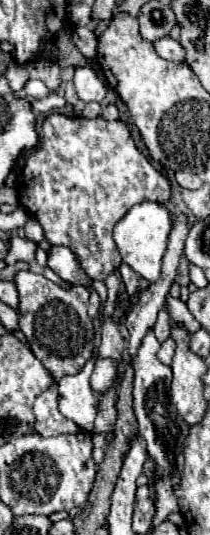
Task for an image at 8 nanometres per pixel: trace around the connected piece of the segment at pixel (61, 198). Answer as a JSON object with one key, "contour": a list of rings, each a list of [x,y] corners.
{"contour":[[[59,113],[43,121],[39,145],[25,161],[21,185],[17,189],[19,203],[41,223],[49,245],[73,247],[81,267],[95,281],[105,281],[121,265],[111,239],[115,223],[137,203],[159,197],[159,203],[165,205],[171,197],[167,177],[137,149],[121,119],[85,119]]]}

